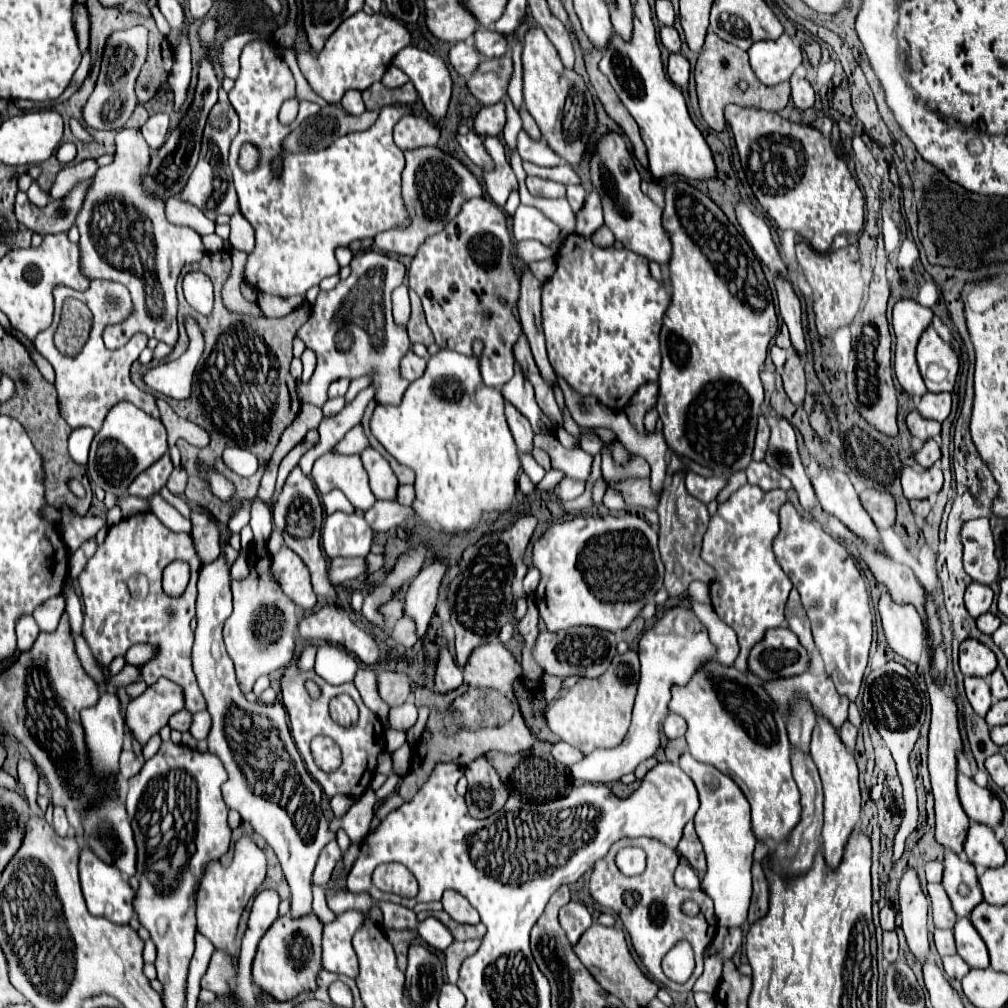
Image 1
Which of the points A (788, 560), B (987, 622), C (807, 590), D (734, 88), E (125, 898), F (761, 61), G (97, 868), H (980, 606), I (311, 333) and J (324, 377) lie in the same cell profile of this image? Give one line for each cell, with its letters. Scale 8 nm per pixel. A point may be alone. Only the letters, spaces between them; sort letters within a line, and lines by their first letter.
A C
B
D
E G
F
H
I J

